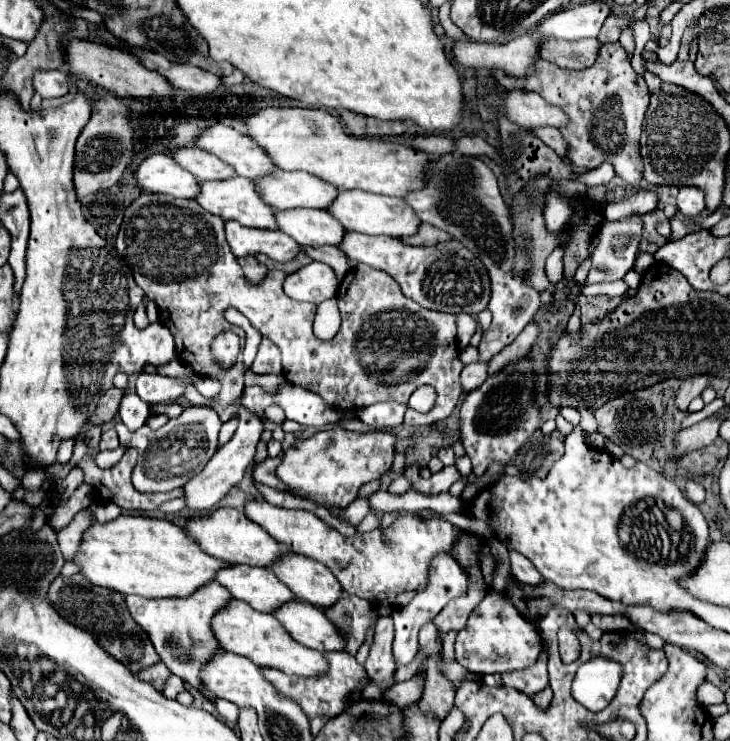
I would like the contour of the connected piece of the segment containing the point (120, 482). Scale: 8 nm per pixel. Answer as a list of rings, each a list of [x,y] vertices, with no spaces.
[[[127,449],[123,459],[111,469],[99,469],[93,463],[93,455],[85,455],[79,461],[79,467],[85,473],[85,483],[91,483],[95,487],[95,493],[103,485],[109,487],[109,499],[127,511],[133,511],[133,509],[155,511],[163,501],[169,501],[169,499],[183,495],[181,487],[173,489],[169,493],[141,493],[141,491],[137,491],[131,483],[131,473],[135,469],[135,463],[137,463],[137,449]]]

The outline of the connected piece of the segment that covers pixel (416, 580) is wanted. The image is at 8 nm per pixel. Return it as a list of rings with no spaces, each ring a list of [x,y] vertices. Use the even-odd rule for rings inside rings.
[[[265,499],[247,501],[243,511],[247,519],[261,525],[283,549],[291,549],[293,553],[305,555],[329,567],[347,593],[363,597],[371,603],[389,603],[391,607],[405,605],[413,591],[427,587],[431,561],[439,553],[451,555],[459,535],[465,535],[465,531],[441,519],[403,517],[389,525],[385,531],[389,543],[385,543],[377,529],[363,535],[343,537],[337,529],[325,525],[317,515],[309,511],[275,507]]]

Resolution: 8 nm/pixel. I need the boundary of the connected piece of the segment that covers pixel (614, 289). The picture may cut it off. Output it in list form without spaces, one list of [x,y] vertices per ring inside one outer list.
[[[623,281],[615,283],[599,283],[599,285],[587,285],[583,287],[583,295],[607,295],[607,297],[621,297],[627,293],[627,285]]]

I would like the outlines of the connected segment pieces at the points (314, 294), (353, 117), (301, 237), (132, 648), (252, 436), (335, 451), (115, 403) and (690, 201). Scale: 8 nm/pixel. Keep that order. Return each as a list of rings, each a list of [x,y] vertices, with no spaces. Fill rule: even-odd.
[[[313,261],[299,271],[287,275],[285,293],[295,301],[319,303],[337,295],[339,280],[333,269],[324,263]]]
[[[339,111],[339,117],[345,123],[349,133],[355,133],[355,135],[363,137],[363,133],[365,133],[365,117],[363,115],[353,113],[353,111]]]
[[[287,209],[275,211],[277,227],[293,237],[299,245],[339,245],[345,229],[327,211],[319,209]]]
[[[73,575],[73,577],[57,577],[51,583],[47,597],[63,619],[67,619],[75,627],[81,627],[83,631],[91,633],[93,639],[97,641],[97,645],[103,651],[107,651],[111,657],[115,657],[119,663],[129,667],[131,673],[139,673],[143,667],[151,667],[161,661],[151,639],[131,619],[131,615],[123,603],[123,595],[119,595],[117,591],[95,587],[95,585],[87,583],[81,575]]]
[[[241,407],[239,415],[241,415],[241,423],[239,423],[235,435],[231,437],[231,441],[227,441],[225,445],[221,445],[219,451],[211,457],[211,463],[207,463],[207,467],[199,475],[195,475],[193,479],[187,481],[187,485],[185,485],[187,509],[201,511],[201,513],[213,509],[227,495],[227,491],[231,487],[235,487],[243,479],[247,467],[253,465],[255,447],[259,443],[259,437],[261,437],[261,431],[263,431],[263,423],[261,423],[261,419],[255,413],[247,411],[245,407]]]
[[[333,425],[327,431],[319,431],[313,437],[295,443],[287,449],[281,465],[277,467],[277,477],[287,483],[289,491],[307,495],[321,505],[345,507],[355,497],[363,483],[379,479],[391,469],[395,457],[397,433],[393,431],[349,431],[341,425]]]
[[[117,387],[107,391],[107,395],[103,395],[103,399],[99,403],[99,411],[95,411],[93,417],[91,417],[91,423],[93,425],[103,425],[105,421],[109,421],[117,413],[121,397],[123,397],[123,391],[117,389]]]
[[[681,187],[679,195],[677,195],[677,207],[679,207],[681,215],[687,219],[701,217],[705,211],[703,191],[699,191],[697,187]]]

